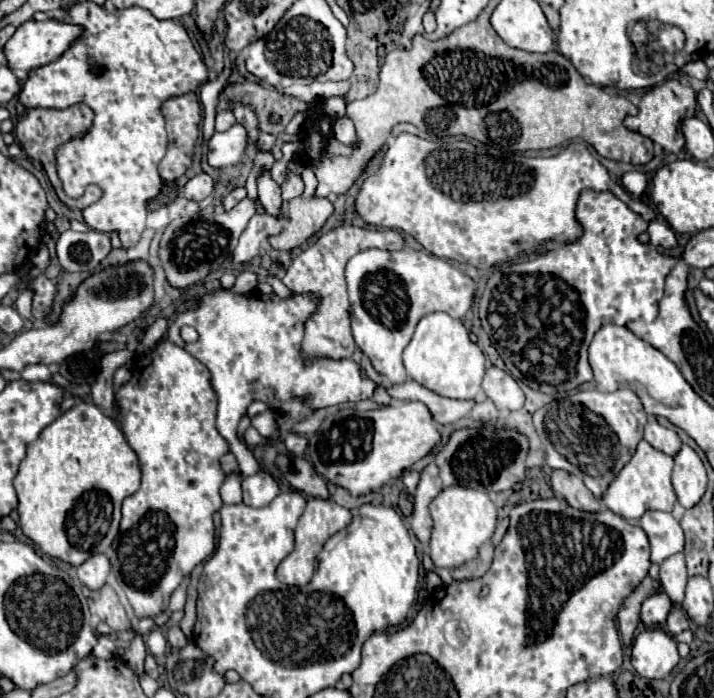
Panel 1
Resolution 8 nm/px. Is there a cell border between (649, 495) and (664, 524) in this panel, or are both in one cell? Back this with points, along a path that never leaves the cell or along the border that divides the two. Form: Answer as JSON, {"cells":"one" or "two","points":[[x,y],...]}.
{"cells":"two","points":[[638,522],[643,517],[643,514],[645,514],[645,512],[651,510],[673,513]]}

